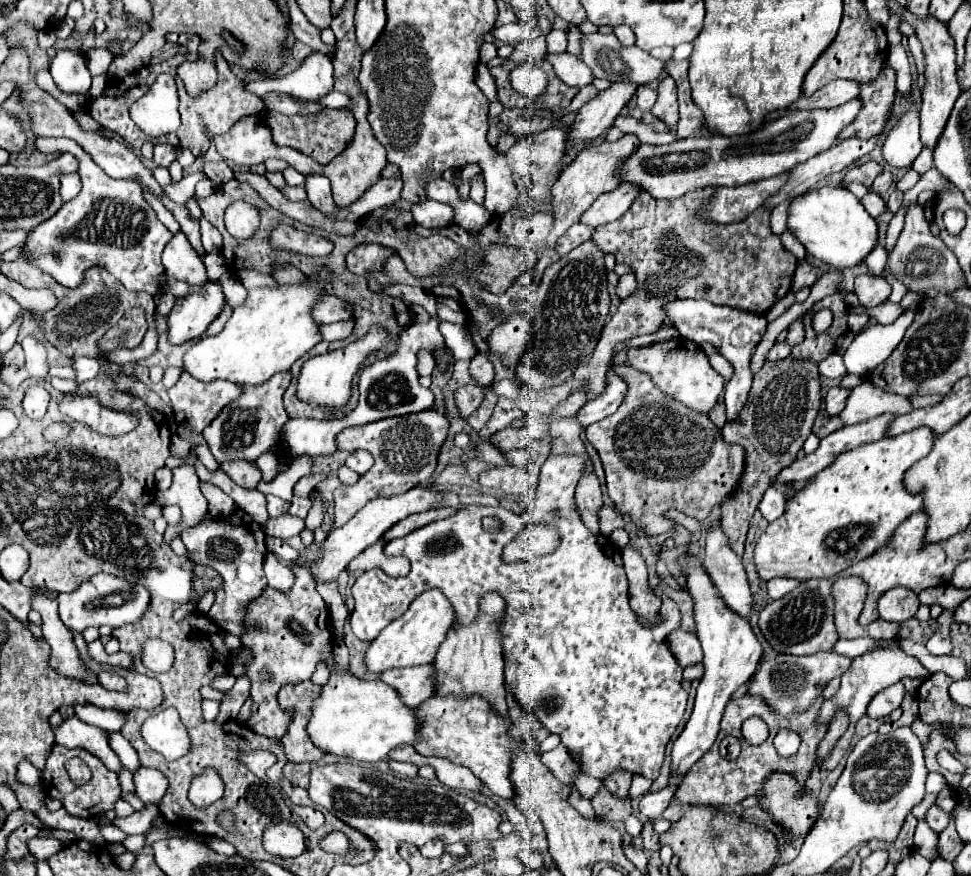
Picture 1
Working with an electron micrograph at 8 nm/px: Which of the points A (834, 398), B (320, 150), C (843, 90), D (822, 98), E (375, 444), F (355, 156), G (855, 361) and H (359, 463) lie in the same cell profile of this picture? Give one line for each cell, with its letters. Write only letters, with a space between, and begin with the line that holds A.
A
B
C D
E
F
G
H

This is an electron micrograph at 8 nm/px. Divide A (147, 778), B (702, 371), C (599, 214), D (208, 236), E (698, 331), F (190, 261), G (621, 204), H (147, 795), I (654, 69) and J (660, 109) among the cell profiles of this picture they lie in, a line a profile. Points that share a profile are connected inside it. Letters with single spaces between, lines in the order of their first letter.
A H
B
C G
D
E
F
I
J

